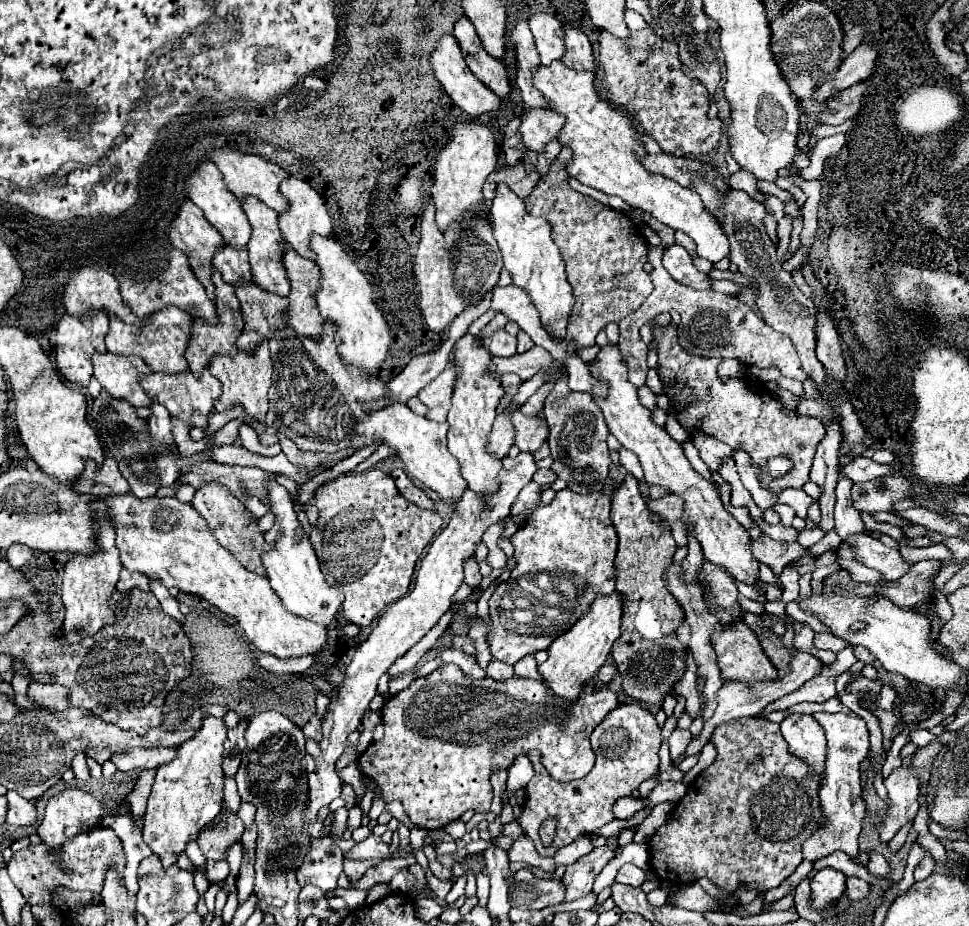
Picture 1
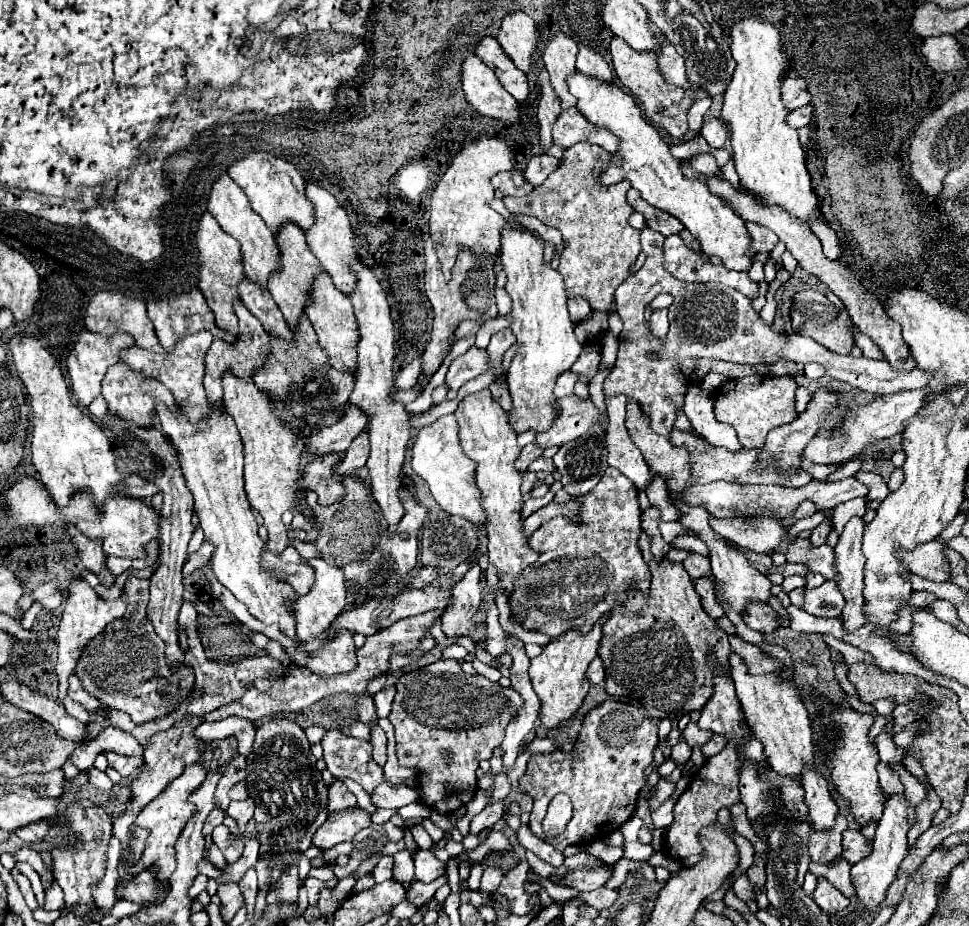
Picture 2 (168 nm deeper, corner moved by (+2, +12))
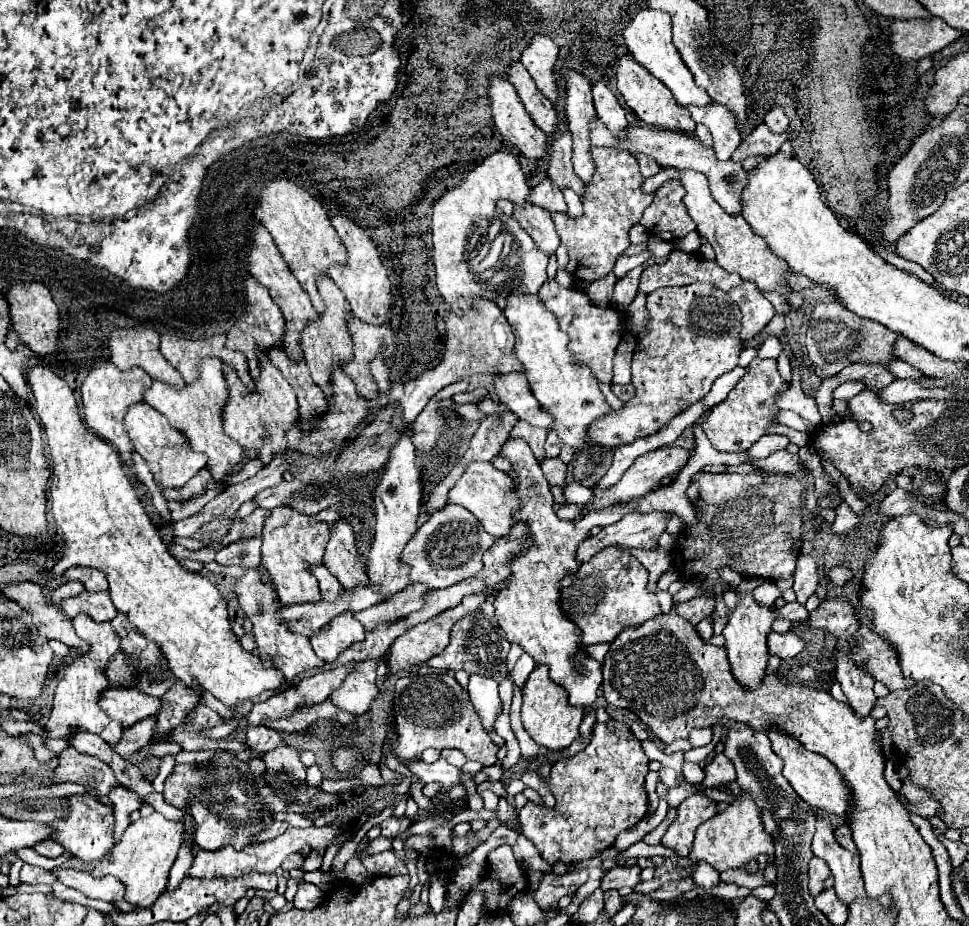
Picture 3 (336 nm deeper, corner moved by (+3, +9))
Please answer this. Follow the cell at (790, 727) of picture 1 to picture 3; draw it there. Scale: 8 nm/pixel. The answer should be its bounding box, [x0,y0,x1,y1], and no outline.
[812,819,864,905]

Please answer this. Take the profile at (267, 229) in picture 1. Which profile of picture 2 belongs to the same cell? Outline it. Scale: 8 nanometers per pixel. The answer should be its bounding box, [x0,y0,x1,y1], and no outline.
[267,224,323,330]

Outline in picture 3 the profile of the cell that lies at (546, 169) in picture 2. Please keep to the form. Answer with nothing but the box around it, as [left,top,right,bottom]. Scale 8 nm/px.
[528,179,568,213]

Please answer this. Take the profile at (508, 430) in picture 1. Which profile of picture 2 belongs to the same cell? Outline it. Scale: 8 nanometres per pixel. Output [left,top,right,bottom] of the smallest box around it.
[493,198,583,434]

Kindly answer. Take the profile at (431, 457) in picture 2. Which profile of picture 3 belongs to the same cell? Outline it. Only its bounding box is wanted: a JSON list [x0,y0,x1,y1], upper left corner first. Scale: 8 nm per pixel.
[448,461,520,537]

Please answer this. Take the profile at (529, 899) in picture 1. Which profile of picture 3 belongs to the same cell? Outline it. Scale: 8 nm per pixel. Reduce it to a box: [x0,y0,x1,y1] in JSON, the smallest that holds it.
[602,865,642,891]

